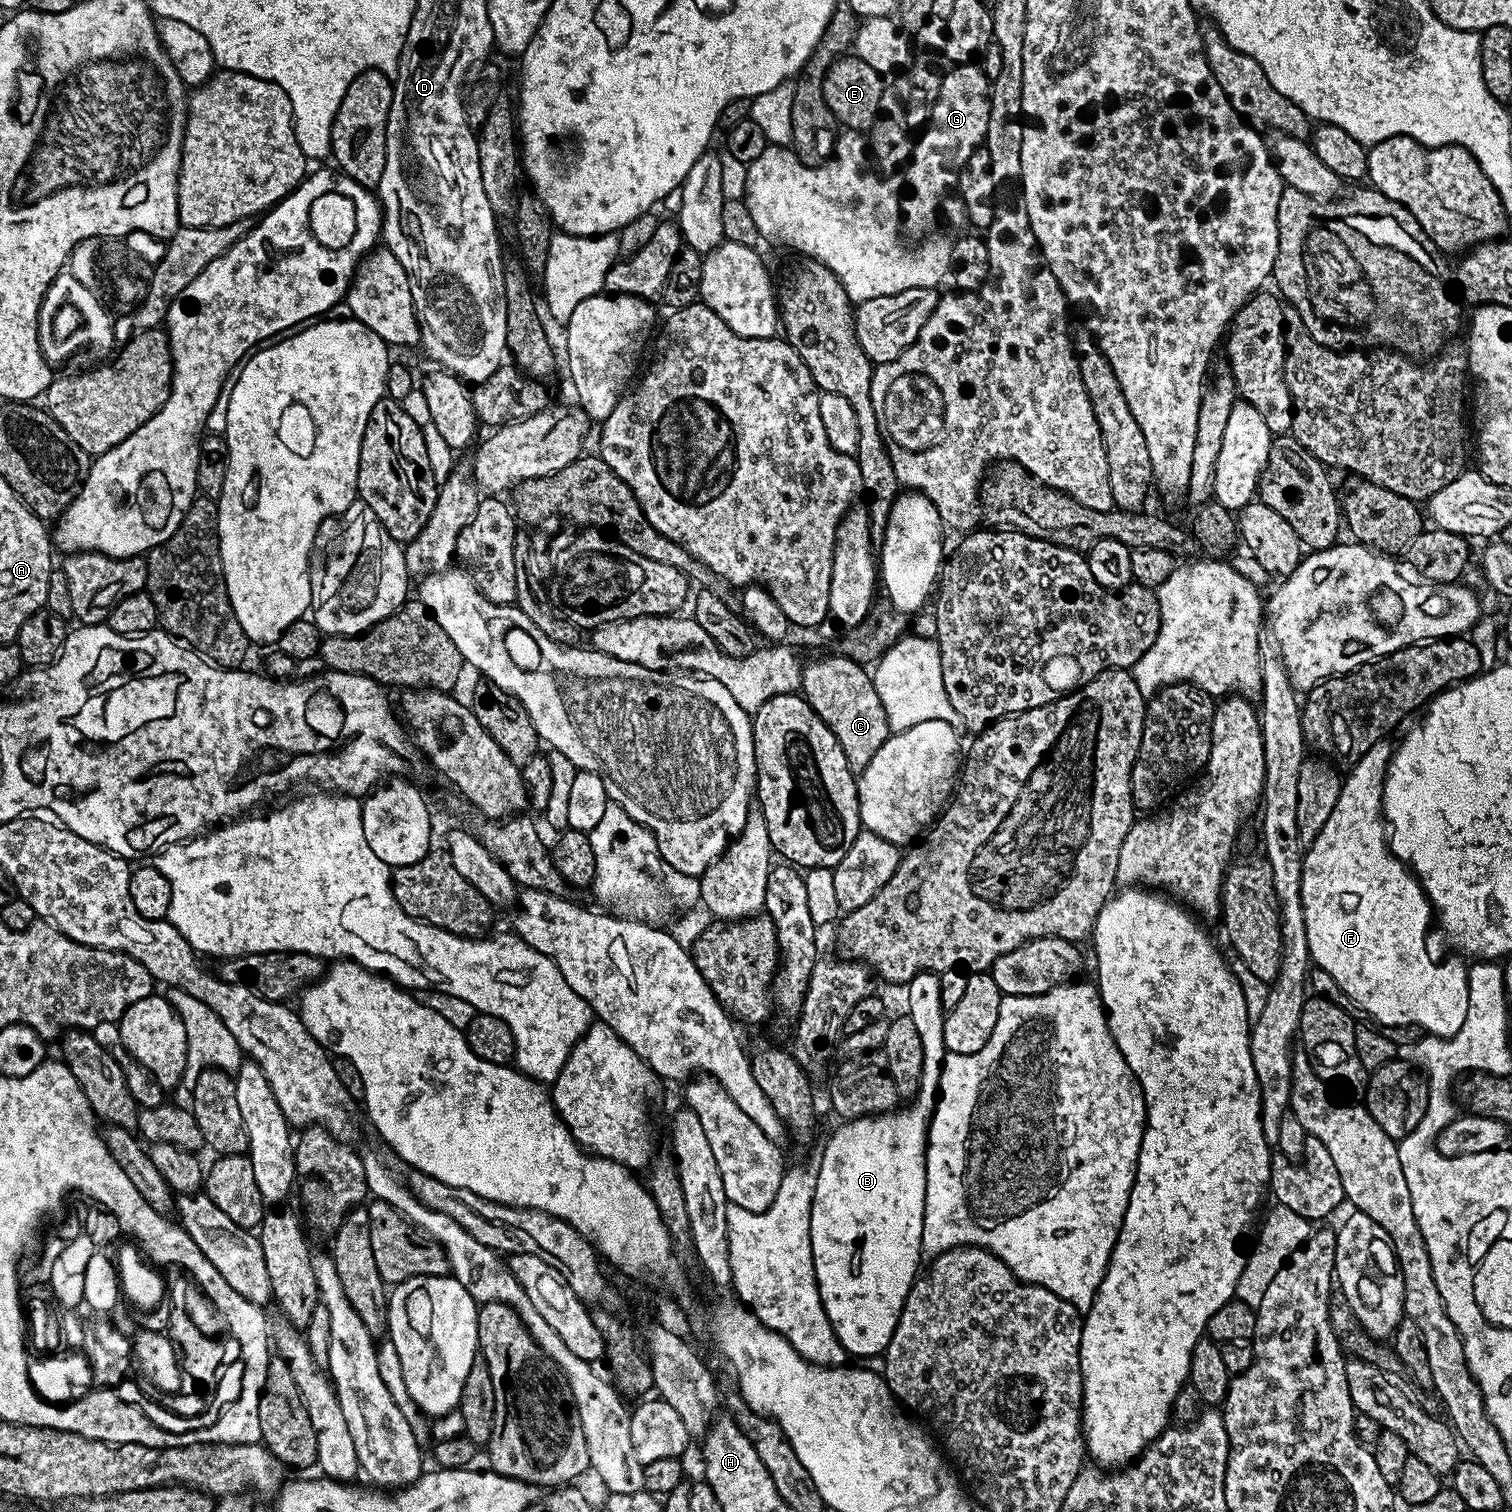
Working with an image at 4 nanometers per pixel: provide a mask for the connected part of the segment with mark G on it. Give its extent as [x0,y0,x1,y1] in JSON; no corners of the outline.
[900,62,990,238]

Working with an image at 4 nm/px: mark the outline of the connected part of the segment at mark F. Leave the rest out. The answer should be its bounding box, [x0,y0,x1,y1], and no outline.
[1302,739,1470,1038]

